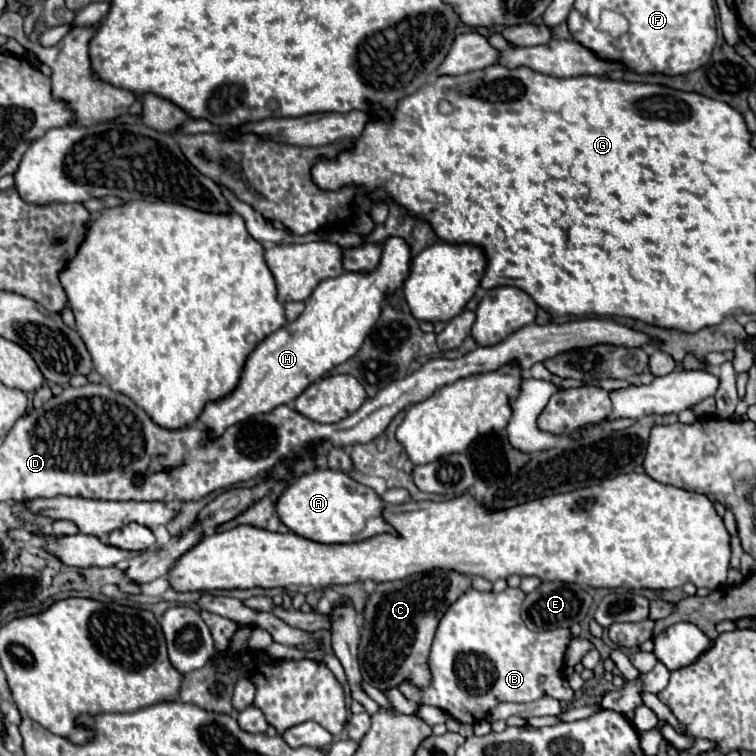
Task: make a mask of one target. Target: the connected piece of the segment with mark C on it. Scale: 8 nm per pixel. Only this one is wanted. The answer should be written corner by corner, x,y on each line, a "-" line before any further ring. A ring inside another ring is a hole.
430,569
400,581
380,583
370,595
364,627
358,645
358,663
362,679
378,691
390,691
400,683
410,683
418,689
432,681
428,655
436,627
448,607
466,591
472,589
472,577
452,569

